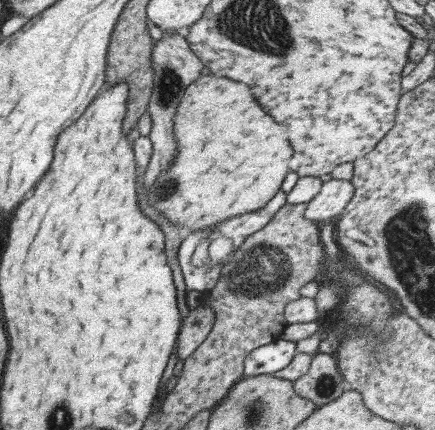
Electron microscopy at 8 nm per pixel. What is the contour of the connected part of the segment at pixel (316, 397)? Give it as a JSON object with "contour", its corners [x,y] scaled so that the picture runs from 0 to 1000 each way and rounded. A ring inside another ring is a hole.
{"contour":[[[759,821],[717,828],[708,865],[674,886],[676,907],[694,926],[715,930],[736,947],[772,930],[805,905],[779,863],[775,840]]]}

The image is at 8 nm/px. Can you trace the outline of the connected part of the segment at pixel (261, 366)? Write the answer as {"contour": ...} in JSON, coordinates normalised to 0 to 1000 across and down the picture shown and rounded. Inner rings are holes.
{"contour":[[[639,786],[628,798],[586,809],[559,842],[559,874],[632,870],[657,856],[683,821],[683,798]]]}

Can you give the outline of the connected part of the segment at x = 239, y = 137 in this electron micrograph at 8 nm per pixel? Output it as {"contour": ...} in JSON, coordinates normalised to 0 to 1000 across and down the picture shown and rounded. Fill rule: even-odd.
{"contour":[[[462,174],[453,184],[455,186],[428,205],[428,216],[409,240],[407,258],[400,267],[398,314],[405,328],[407,351],[398,367],[398,379],[389,386],[379,405],[368,409],[363,423],[352,428],[349,442],[333,447],[336,465],[347,470],[354,484],[375,498],[377,507],[386,507],[386,512],[398,514],[414,528],[421,547],[492,528],[492,523],[515,516],[522,507],[538,507],[566,498],[568,493],[586,493],[595,488],[595,484],[611,479],[611,474],[630,460],[630,453],[644,447],[651,419],[667,400],[662,372],[671,367],[671,340],[667,340],[667,330],[662,330],[662,312],[657,312],[653,288],[639,288],[625,270],[616,270],[616,265],[589,242],[589,233],[575,223],[570,200],[561,200],[556,191],[538,191],[538,186],[501,181],[501,177]]]}

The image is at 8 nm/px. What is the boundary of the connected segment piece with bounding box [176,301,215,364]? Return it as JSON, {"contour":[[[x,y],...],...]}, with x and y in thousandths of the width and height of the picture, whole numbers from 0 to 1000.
{"contour":[[[478,700],[434,719],[434,730],[421,744],[423,753],[407,781],[405,828],[414,847],[469,795],[487,767],[492,747],[494,726]]]}

